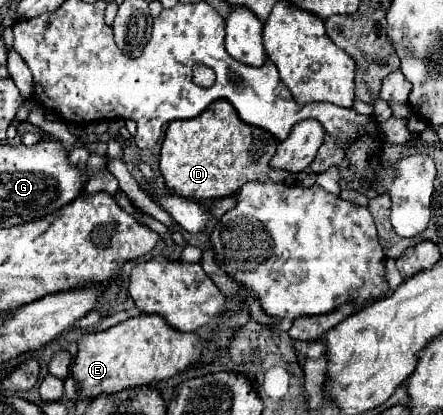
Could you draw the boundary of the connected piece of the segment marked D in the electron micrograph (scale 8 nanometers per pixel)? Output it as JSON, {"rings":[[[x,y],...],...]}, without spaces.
{"rings":[[[215,100],[201,116],[193,120],[175,120],[169,124],[163,144],[159,168],[169,190],[191,200],[215,200],[233,196],[245,182],[283,182],[295,174],[269,166],[277,150],[271,132],[245,124],[233,110],[231,102]]]}

